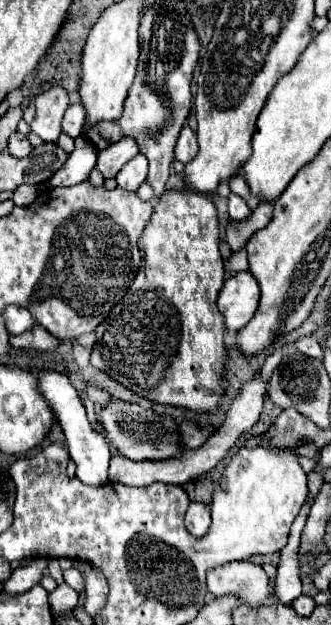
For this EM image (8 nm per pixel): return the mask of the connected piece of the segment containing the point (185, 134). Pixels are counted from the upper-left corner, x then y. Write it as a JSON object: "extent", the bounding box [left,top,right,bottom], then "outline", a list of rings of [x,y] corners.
{"extent":[175,124,197,164],"outline":[[[185,124],[181,130],[181,136],[175,146],[175,158],[181,160],[183,164],[191,162],[197,156],[197,134]]]}

